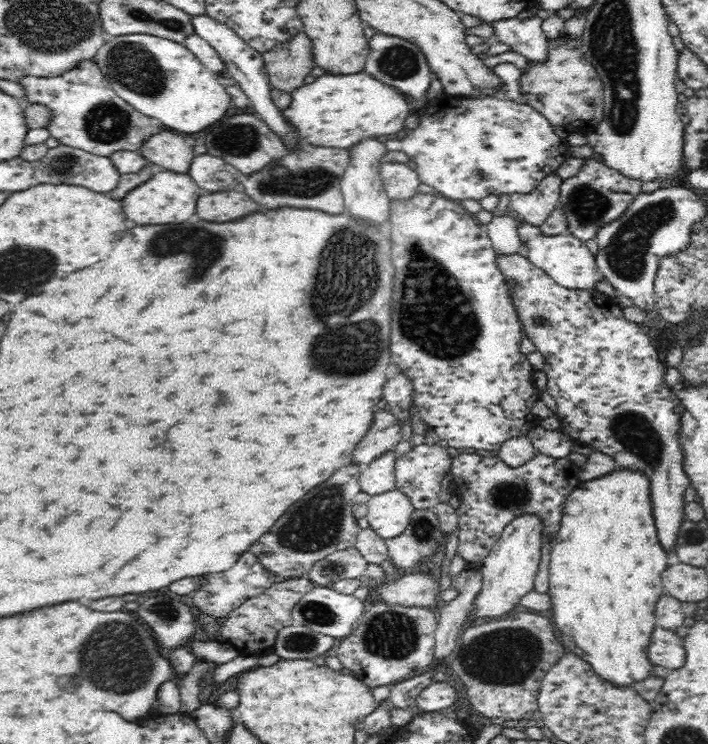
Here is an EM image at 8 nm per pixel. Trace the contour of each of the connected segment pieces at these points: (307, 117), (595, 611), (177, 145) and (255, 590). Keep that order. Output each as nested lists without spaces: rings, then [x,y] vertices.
[[[362,72],[350,76],[323,75],[311,84],[303,84],[291,93],[291,103],[283,110],[285,117],[297,128],[301,140],[316,146],[330,146],[332,148],[351,148],[368,137],[378,138],[381,135],[399,133],[406,129],[405,120],[412,114],[412,105],[406,94],[397,88],[374,79],[374,76]]]
[[[618,468],[614,472],[596,478],[590,482],[581,482],[576,490],[569,494],[565,502],[565,510],[562,513],[560,528],[553,540],[552,552],[550,552],[549,562],[549,589],[547,593],[550,596],[553,624],[557,630],[559,641],[565,646],[566,651],[574,653],[586,663],[590,664],[594,674],[608,681],[614,687],[630,687],[635,682],[646,680],[653,676],[653,662],[649,658],[649,644],[654,630],[657,628],[657,618],[655,615],[655,606],[660,597],[666,594],[662,586],[662,573],[672,562],[672,558],[664,551],[658,542],[656,536],[656,527],[652,514],[652,503],[650,498],[650,482],[644,473],[628,469]]]
[[[168,130],[151,136],[140,147],[140,154],[149,162],[178,174],[189,172],[195,157],[194,149],[186,144],[184,136]]]
[[[252,552],[242,554],[242,558],[234,564],[232,570],[224,572],[224,574],[208,574],[203,578],[203,584],[196,590],[195,595],[192,596],[196,608],[214,616],[214,618],[221,619],[227,617],[235,608],[238,608],[245,600],[257,597],[266,589],[270,588],[274,582],[274,573],[270,573],[264,569],[262,563]]]

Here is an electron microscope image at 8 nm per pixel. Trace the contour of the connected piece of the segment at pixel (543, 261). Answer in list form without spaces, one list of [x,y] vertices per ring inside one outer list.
[[[515,216],[514,218],[518,220],[517,229],[523,242],[523,253],[536,268],[548,273],[554,279],[554,282],[560,286],[565,286],[567,289],[595,289],[596,283],[603,276],[596,264],[594,255],[592,255],[592,252],[590,252],[584,242],[567,233],[556,236],[544,236],[540,233],[540,229],[537,226],[530,225],[526,221],[520,220],[521,218]]]

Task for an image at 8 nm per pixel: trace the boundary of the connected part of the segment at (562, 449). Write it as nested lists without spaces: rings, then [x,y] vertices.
[[[539,424],[527,433],[527,438],[533,443],[536,451],[552,458],[568,457],[576,442],[561,430],[546,430]]]

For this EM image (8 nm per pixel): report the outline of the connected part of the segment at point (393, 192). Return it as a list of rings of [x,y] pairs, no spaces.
[[[381,163],[379,173],[390,201],[407,201],[417,193],[421,183],[409,163]]]

